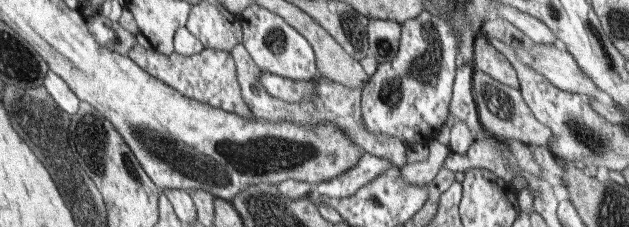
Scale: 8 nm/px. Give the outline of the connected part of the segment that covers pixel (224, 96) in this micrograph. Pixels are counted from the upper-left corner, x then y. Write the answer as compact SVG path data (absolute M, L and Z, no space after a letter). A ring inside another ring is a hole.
M142 42L136 44L127 56L149 75L164 82L167 86L173 87L187 98L197 99L213 108L239 114L245 118L254 118L250 106L240 93L237 68L235 68L235 60L230 52L208 48L190 56L184 56L177 52L163 55Z

